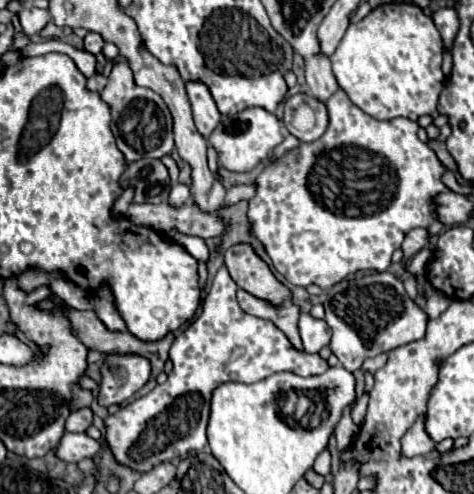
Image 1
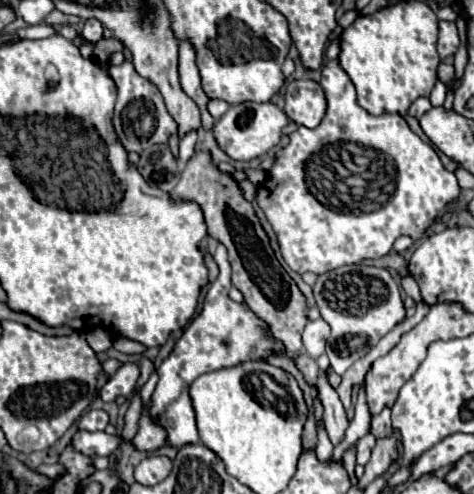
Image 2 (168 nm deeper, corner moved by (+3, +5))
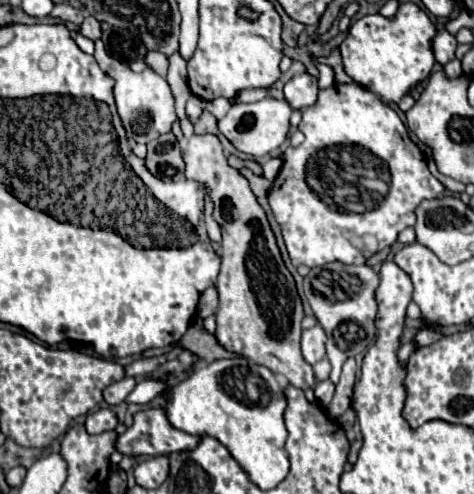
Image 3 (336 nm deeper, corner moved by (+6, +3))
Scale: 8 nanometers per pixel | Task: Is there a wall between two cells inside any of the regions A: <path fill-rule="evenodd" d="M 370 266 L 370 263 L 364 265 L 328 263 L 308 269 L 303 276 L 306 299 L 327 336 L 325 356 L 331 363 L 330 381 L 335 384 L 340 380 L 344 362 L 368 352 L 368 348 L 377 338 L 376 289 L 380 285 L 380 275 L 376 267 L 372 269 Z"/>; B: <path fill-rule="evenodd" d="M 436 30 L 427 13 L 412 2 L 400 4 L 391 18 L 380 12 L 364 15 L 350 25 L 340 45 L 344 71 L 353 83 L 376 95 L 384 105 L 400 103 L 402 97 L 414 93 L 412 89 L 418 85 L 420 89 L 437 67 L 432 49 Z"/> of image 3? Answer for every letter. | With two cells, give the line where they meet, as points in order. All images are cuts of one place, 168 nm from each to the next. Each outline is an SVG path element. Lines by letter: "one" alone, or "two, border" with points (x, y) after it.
A: one
B: one

